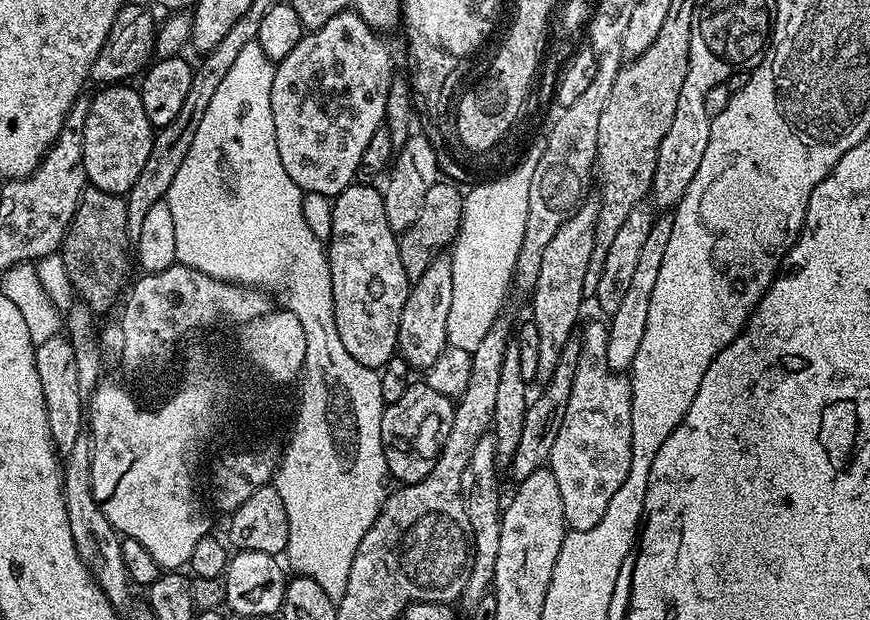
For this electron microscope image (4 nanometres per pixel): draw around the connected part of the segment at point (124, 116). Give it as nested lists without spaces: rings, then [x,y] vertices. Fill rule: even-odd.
[[[124,82],[101,87],[100,93],[94,98],[91,97],[84,127],[84,169],[88,175],[88,184],[115,196],[124,196],[130,190],[130,186],[134,186],[134,181],[150,154],[154,135],[150,118],[146,118],[146,110],[142,106],[139,91],[135,87],[128,87],[132,86]]]

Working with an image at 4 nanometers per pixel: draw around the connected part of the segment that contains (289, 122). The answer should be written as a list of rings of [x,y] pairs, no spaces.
[[[345,10],[334,18],[330,18],[330,22],[326,22],[326,26],[311,29],[301,38],[298,46],[294,46],[294,50],[290,50],[290,54],[286,54],[284,60],[276,64],[274,86],[270,86],[270,110],[274,114],[274,138],[278,138],[278,155],[282,158],[282,166],[286,166],[286,174],[290,174],[290,178],[294,178],[296,185],[305,194],[313,192],[316,196],[335,198],[342,190],[346,190],[352,185],[357,179],[362,153],[366,150],[370,137],[373,136],[374,130],[378,130],[385,123],[386,102],[394,73],[392,73],[392,52],[380,41],[380,36],[381,33],[364,22],[356,11]]]

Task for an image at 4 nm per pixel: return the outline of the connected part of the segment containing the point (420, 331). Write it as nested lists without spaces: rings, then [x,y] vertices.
[[[447,255],[437,256],[430,266],[426,266],[422,278],[411,281],[406,306],[402,306],[402,318],[398,318],[398,355],[405,360],[409,369],[426,370],[434,366],[434,358],[442,354],[448,344],[446,338],[446,318],[450,314],[450,302],[454,298],[454,278],[452,262]]]

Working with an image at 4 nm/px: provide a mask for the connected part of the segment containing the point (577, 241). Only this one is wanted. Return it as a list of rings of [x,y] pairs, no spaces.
[[[585,202],[577,208],[575,214],[562,222],[558,234],[546,245],[542,253],[542,266],[538,269],[536,289],[530,294],[532,316],[530,323],[538,326],[538,370],[536,380],[543,382],[554,374],[558,358],[562,358],[562,346],[573,339],[572,332],[581,323],[580,307],[586,303],[582,282],[586,278],[586,266],[590,266],[590,254],[594,250],[594,226],[599,203]]]

